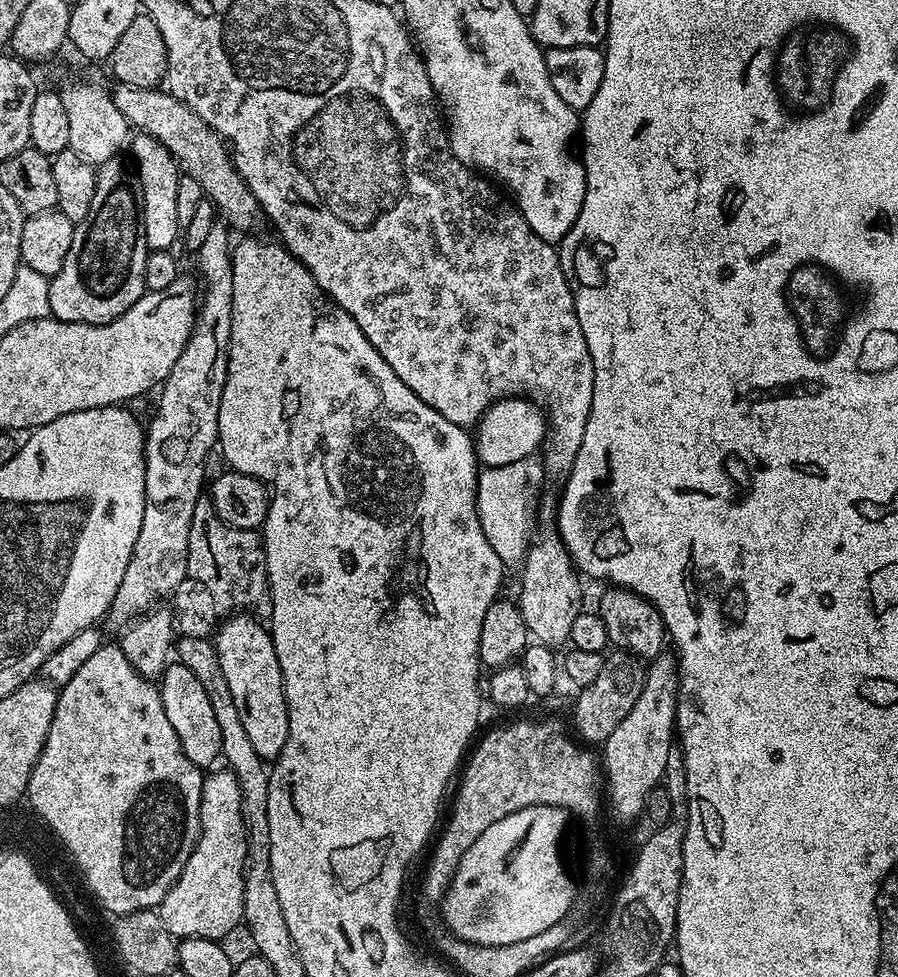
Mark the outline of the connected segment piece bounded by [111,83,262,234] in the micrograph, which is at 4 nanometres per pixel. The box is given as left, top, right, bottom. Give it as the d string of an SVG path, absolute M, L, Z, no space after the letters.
M117 83L115 87L111 89L112 101L118 110L122 110L122 118L126 118L128 125L137 133L152 136L159 144L166 146L166 150L170 150L181 173L194 178L194 182L202 186L205 197L218 210L229 229L236 231L237 228L244 232L240 234L251 233L255 229L252 227L262 220L260 204L250 186L238 174L233 153L224 137L198 118L198 114L194 114L194 110L190 110L183 100L174 98L167 90L135 88L122 83Z

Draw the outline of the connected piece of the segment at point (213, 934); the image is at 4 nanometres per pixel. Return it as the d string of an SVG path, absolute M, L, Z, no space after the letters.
M235 772L205 775L200 803L200 836L183 861L182 874L159 906L162 926L173 938L223 941L244 919L244 865L248 863L248 831L242 818L242 794Z

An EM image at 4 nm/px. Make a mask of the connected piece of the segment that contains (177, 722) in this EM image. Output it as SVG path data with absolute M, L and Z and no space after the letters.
M172 662L160 677L158 687L162 706L166 706L166 718L170 718L170 726L174 726L174 734L178 734L178 742L182 742L186 758L190 758L190 762L197 764L201 770L207 769L207 764L219 761L222 756L222 730L218 730L218 718L214 718L214 706L210 706L210 698L206 698L202 682L198 682L186 666Z

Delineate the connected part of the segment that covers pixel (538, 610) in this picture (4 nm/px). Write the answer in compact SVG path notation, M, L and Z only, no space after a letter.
M552 530L538 540L529 547L528 555L522 561L524 573L520 576L519 610L528 628L528 635L535 643L567 645L574 618L578 618L585 607L584 588L580 585L582 576L573 564L572 555L568 553L559 531Z

